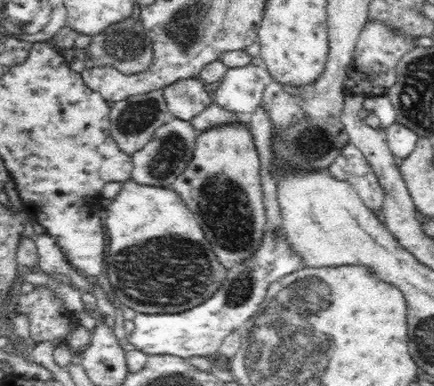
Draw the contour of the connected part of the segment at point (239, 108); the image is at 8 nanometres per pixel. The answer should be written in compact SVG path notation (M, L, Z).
M259 62L246 67L228 68L214 93L214 101L234 116L248 117L261 105L263 91L274 82L269 71Z

